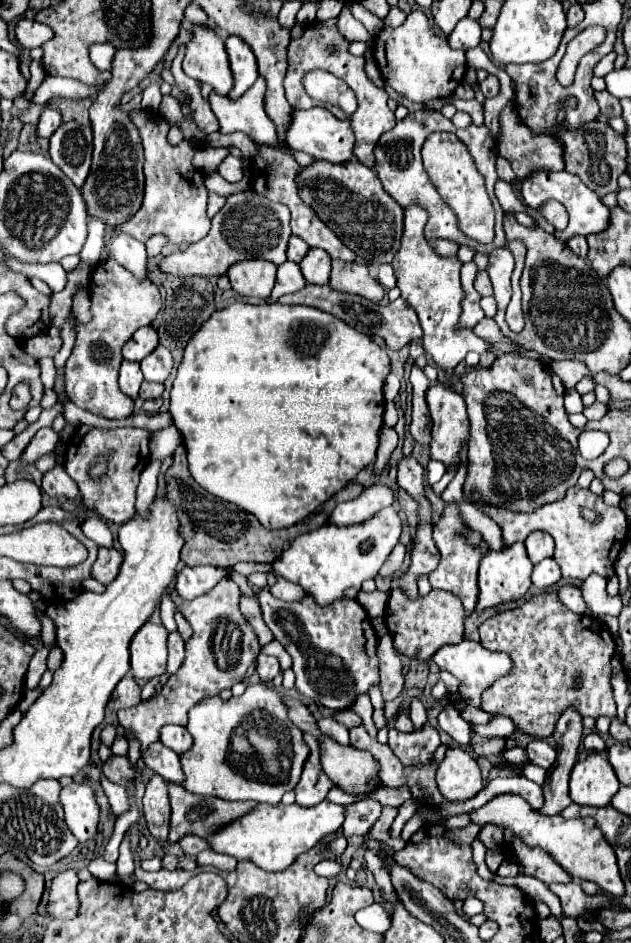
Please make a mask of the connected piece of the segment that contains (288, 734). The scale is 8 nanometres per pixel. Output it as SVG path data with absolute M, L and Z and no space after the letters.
M252 684L240 698L224 700L220 696L204 698L200 704L188 712L188 732L192 730L194 744L188 752L180 756L184 772L184 788L192 794L216 796L222 800L254 800L266 804L278 804L284 792L294 790L300 780L302 766L310 754L310 748L302 740L302 732L288 720L284 704L280 704L280 694L266 684Z

